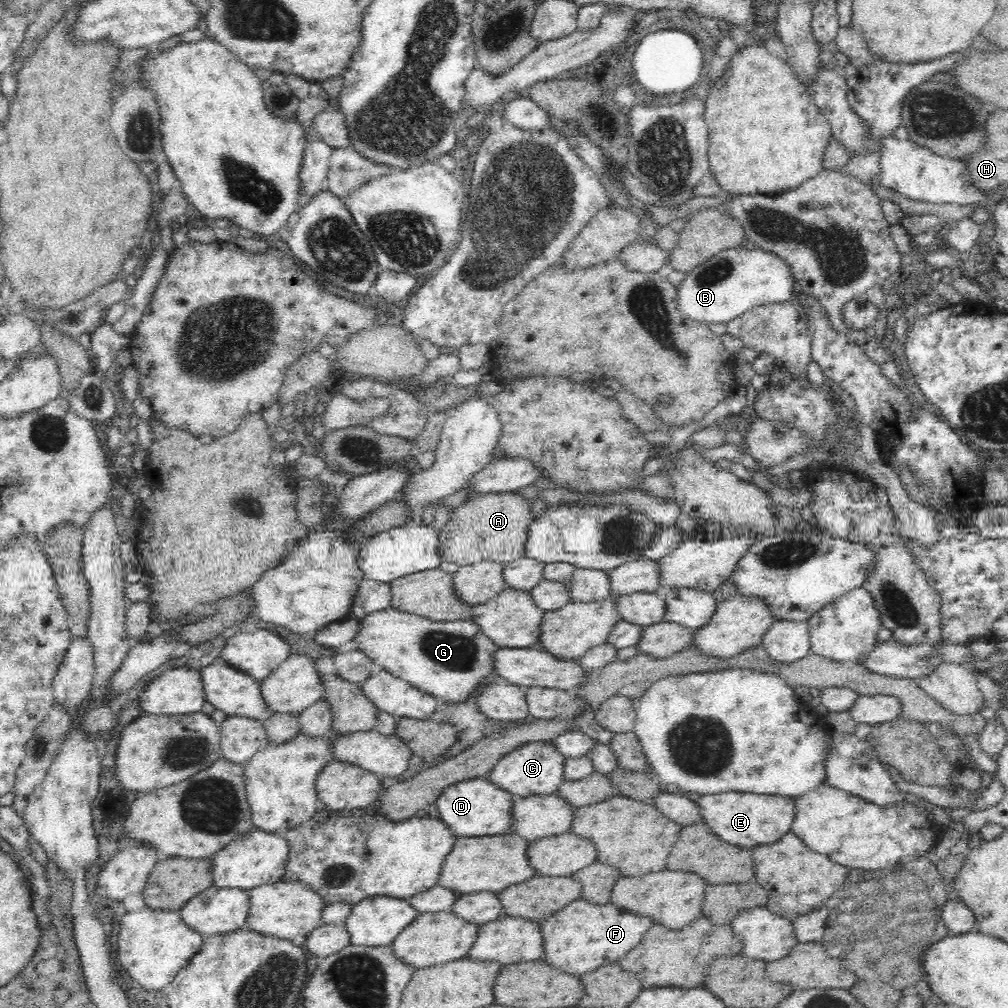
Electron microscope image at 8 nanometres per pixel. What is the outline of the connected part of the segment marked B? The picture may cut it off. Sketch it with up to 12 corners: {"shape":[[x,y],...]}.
{"shape":[[729,248],[688,272],[680,310],[728,323],[799,292],[774,252]]}

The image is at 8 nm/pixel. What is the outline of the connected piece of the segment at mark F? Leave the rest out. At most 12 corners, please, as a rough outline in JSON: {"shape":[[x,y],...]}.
{"shape":[[583,896],[540,922],[544,961],[612,964],[654,920]]}

